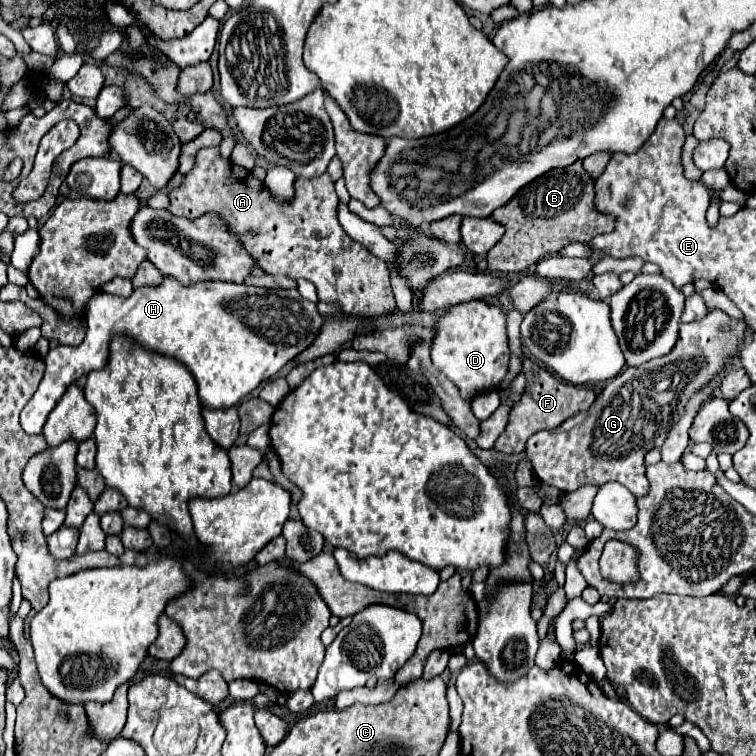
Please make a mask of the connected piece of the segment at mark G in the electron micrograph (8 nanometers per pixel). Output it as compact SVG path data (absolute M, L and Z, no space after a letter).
M714 308L708 312L702 322L690 322L680 326L680 338L676 346L670 350L670 354L654 358L642 366L628 366L612 378L606 388L596 396L594 404L586 410L569 418L558 428L536 432L526 442L526 458L532 462L534 474L538 480L552 484L560 488L562 492L572 492L580 488L582 484L596 484L602 486L610 480L616 480L624 484L636 498L642 498L648 494L648 478L644 468L644 456L652 448L660 448L666 440L666 434L672 430L672 426L682 418L688 400L702 390L706 384L716 380L722 372L734 368L734 360L738 358L738 352L746 340L748 324L744 320L728 316L724 310Z

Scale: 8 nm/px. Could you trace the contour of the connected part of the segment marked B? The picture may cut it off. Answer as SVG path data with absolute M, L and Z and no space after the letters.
M576 160L566 168L554 168L526 184L508 204L492 212L492 220L498 220L506 232L488 252L486 260L490 272L522 272L540 258L560 252L572 242L590 242L598 234L612 232L616 226L612 214L596 210L594 178L584 170L582 160Z

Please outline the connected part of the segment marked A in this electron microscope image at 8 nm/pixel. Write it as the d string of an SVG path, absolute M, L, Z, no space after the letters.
M204 148L196 156L196 166L186 174L184 182L170 192L170 212L176 216L186 218L198 218L206 212L218 212L234 230L248 252L258 260L258 266L272 274L272 276L288 276L288 278L306 278L316 286L318 298L328 304L338 304L342 308L344 316L358 316L358 318L378 318L388 316L396 304L394 304L394 292L390 286L390 272L388 266L374 254L370 254L362 244L354 242L338 224L336 218L336 206L338 196L334 192L334 182L328 174L322 178L306 180L298 178L294 182L296 196L288 204L278 204L270 192L260 184L250 170L234 164L232 160L224 160L218 152L218 148Z

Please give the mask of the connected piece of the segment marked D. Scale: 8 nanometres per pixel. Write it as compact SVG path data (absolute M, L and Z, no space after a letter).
M470 300L450 306L444 316L434 324L436 336L430 342L430 360L460 390L464 400L478 394L492 392L508 374L510 348L506 334L506 314L500 306L486 304L484 300Z

